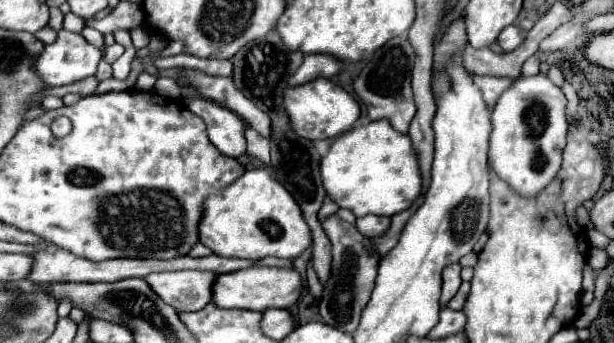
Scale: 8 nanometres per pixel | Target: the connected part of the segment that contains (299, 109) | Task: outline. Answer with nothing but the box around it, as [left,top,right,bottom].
[283,79,361,141]

